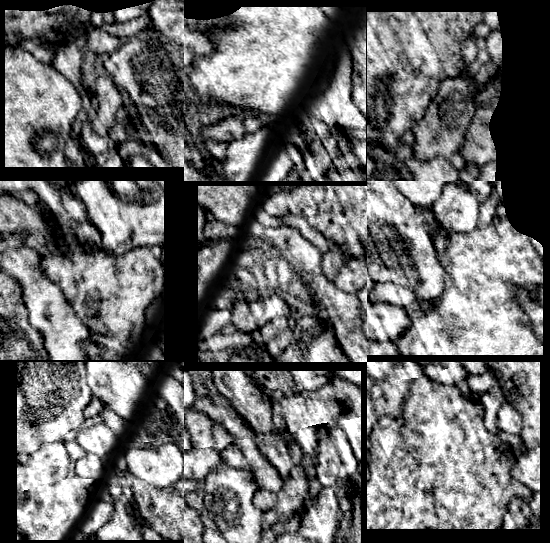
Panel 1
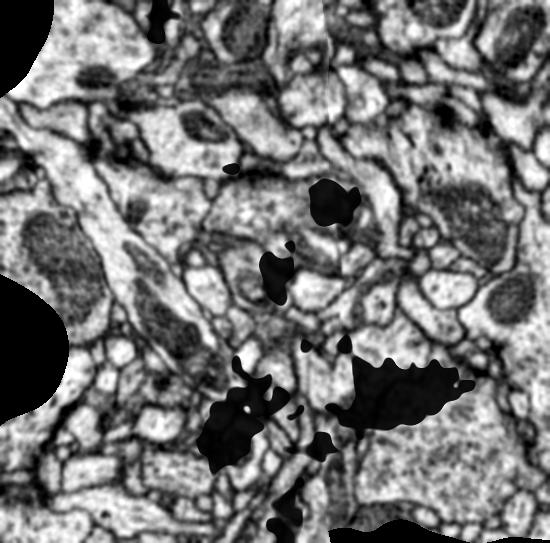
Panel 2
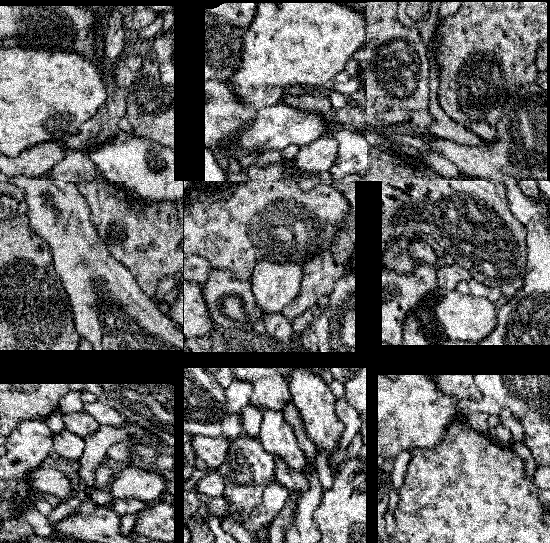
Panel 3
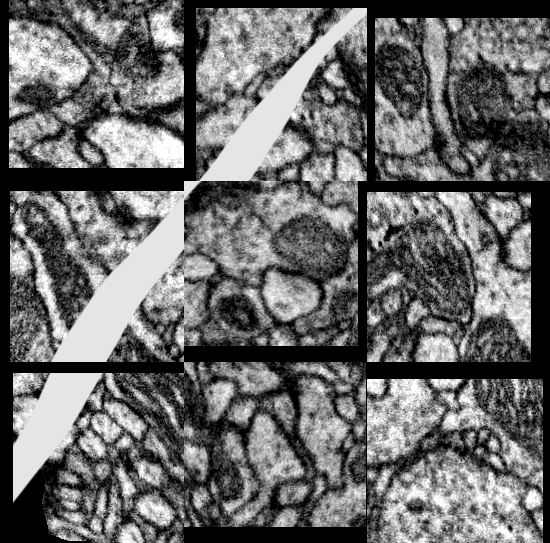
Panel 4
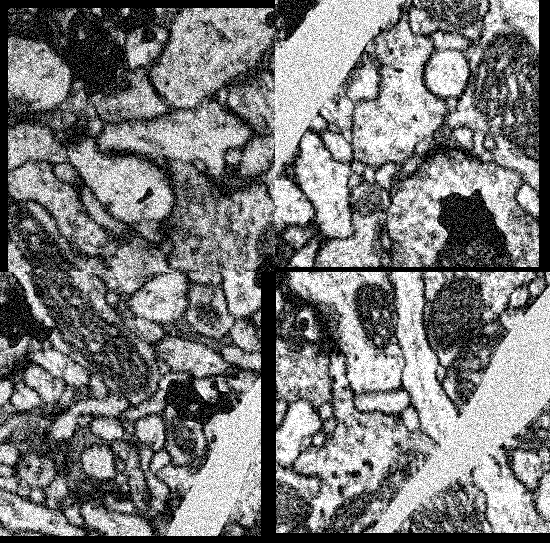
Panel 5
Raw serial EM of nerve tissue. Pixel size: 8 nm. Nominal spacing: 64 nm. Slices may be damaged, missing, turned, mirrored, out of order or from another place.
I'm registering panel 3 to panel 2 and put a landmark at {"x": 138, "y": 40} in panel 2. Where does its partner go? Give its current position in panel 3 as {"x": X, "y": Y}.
{"x": 96, "y": 79}

